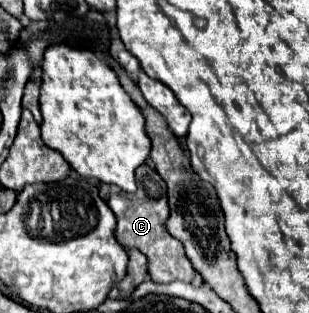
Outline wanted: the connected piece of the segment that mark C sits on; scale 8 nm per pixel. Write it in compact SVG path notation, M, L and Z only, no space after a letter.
M149 164L139 166L137 174L141 174L141 180L139 180L137 192L133 192L133 194L127 194L115 186L99 184L101 198L109 204L109 208L117 216L117 232L115 232L117 242L127 250L139 250L147 256L149 276L153 282L169 284L169 282L181 280L181 282L189 282L193 286L201 286L203 276L193 268L193 264L185 256L183 244L177 238L173 238L165 228L165 222L169 218L169 202L167 202L165 190L159 196L155 196L157 192L151 190L151 184L157 180L157 174L153 172L153 168Z

